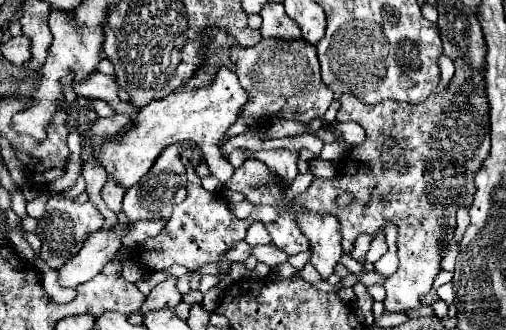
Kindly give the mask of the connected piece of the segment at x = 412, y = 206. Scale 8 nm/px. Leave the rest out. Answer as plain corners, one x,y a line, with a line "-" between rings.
476,72
470,78
470,84
462,86
464,90
476,88
476,94
472,96
460,96
450,94
448,90
442,90
440,94
428,96
422,104
404,104
404,102
392,102
384,100
376,106
362,104
350,94
340,96
340,110
338,118
340,122
354,120
362,124
366,130
366,140
362,146
352,148
346,158
342,160
342,166
334,180
314,180
306,192
300,194
300,204
308,204
308,208
316,212
332,212
332,200
340,192
356,192
356,204
352,208
346,208
340,212
340,230
342,230
342,246
344,252
352,252
352,244
358,238
358,234
368,232
376,234
378,228
384,226
386,220
392,220
398,224
400,238
398,238
398,258
400,266
398,270
386,280
386,300
384,310
386,312
408,312
422,306
420,296
426,294
432,288
432,282
436,274
440,272
440,240
444,236
444,224
454,226
456,224
456,210
460,206
470,206
474,188
474,174
478,172
480,164
488,156
490,148
490,128
488,128
488,102
484,96
484,74

